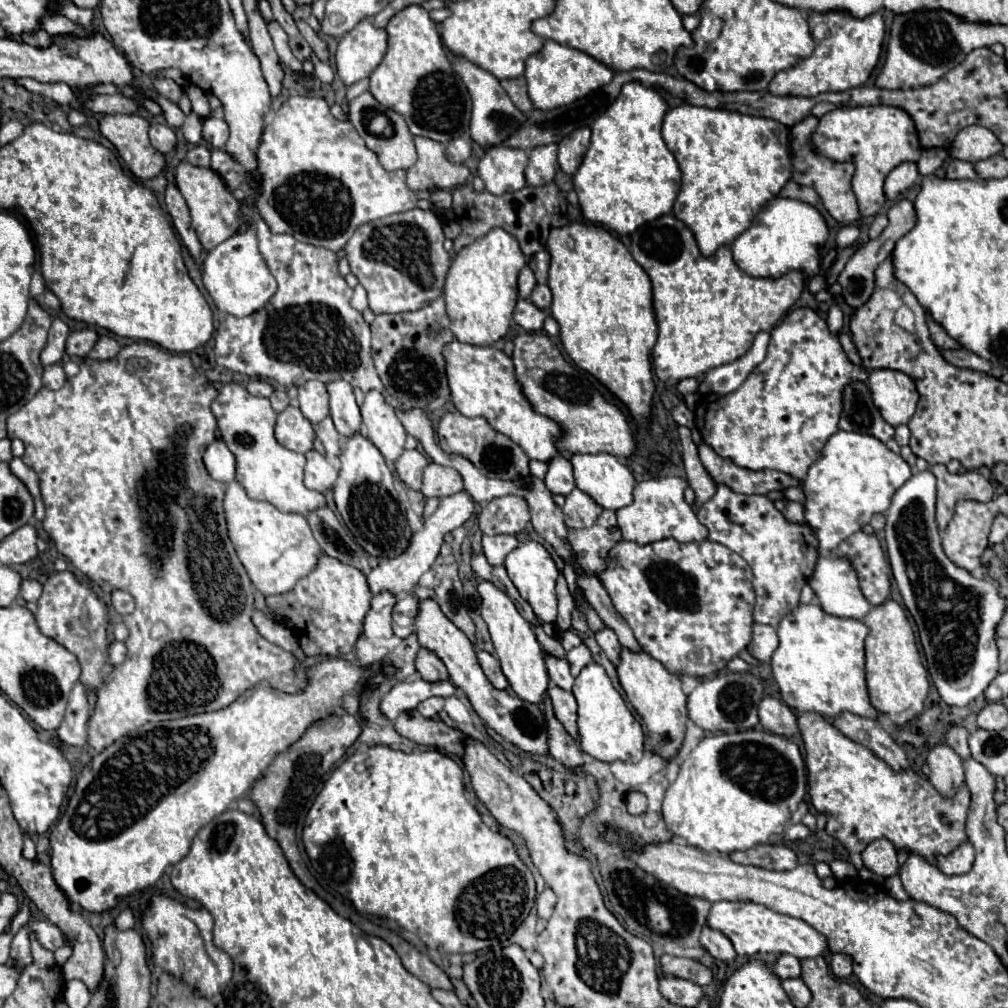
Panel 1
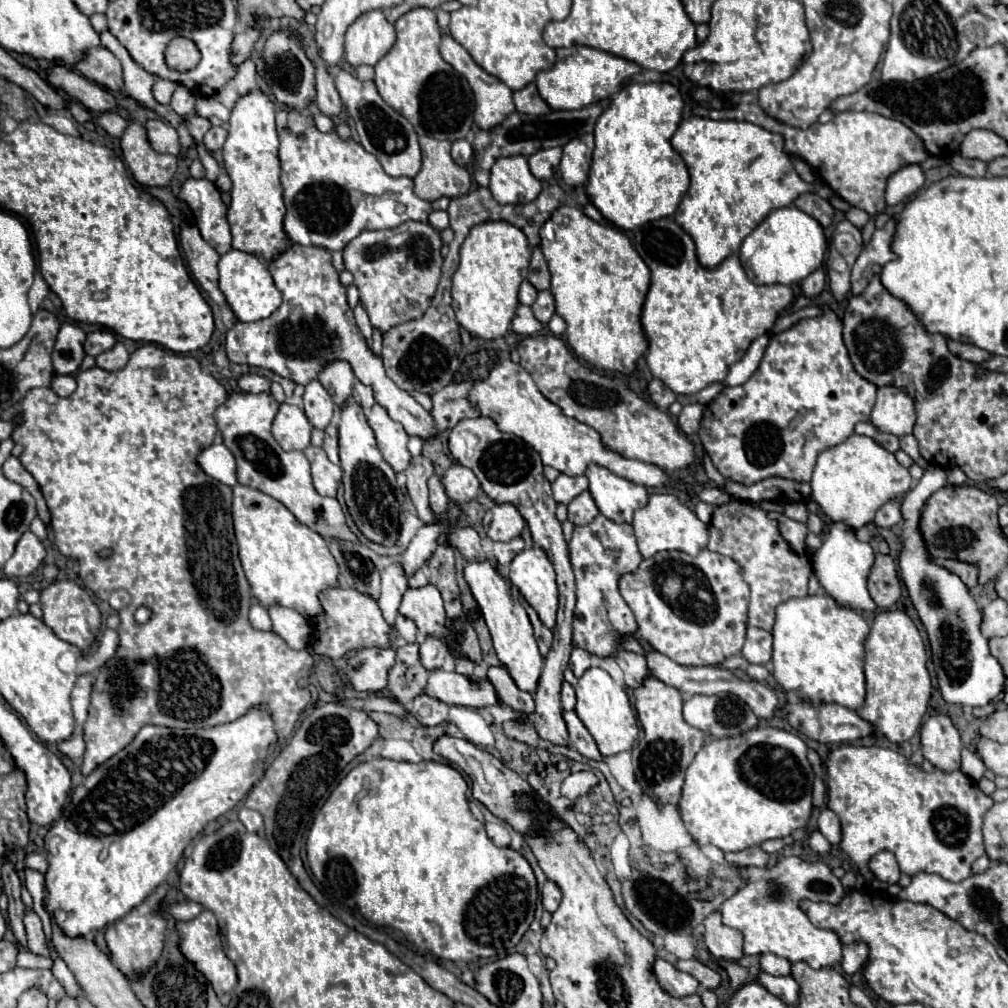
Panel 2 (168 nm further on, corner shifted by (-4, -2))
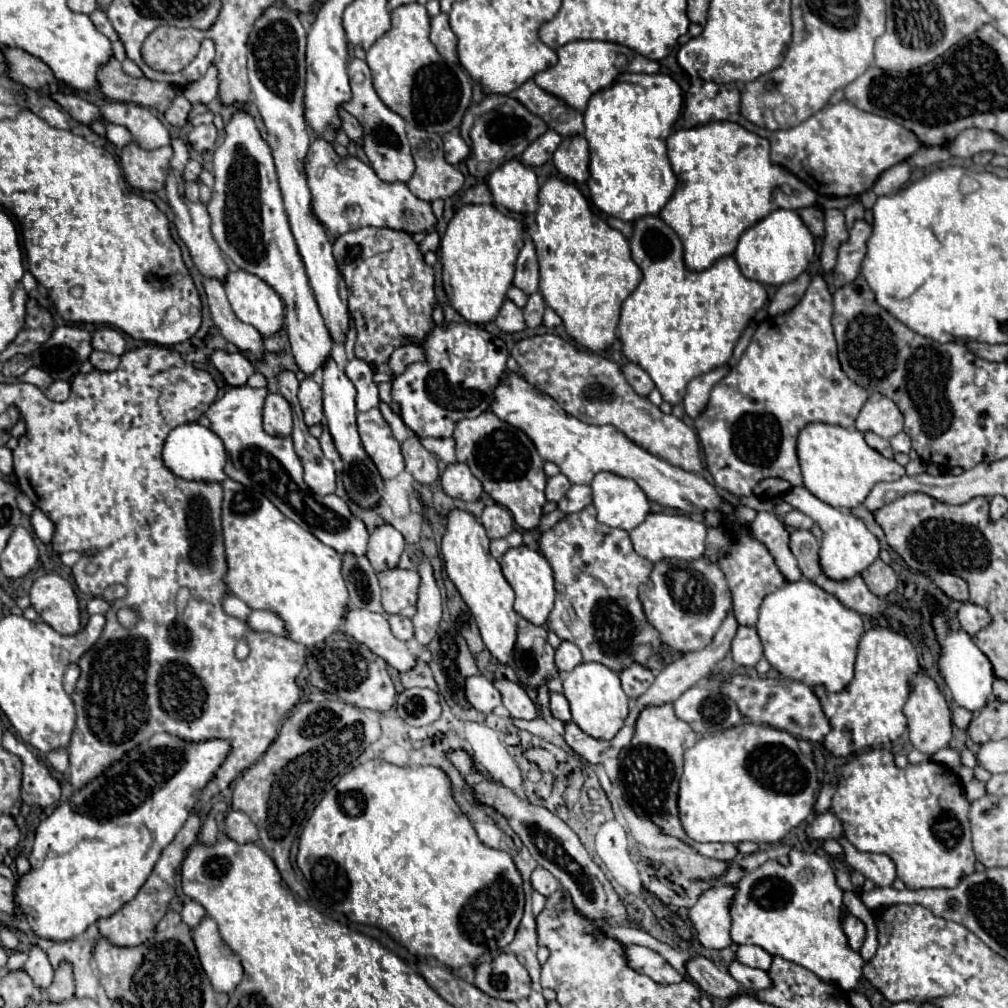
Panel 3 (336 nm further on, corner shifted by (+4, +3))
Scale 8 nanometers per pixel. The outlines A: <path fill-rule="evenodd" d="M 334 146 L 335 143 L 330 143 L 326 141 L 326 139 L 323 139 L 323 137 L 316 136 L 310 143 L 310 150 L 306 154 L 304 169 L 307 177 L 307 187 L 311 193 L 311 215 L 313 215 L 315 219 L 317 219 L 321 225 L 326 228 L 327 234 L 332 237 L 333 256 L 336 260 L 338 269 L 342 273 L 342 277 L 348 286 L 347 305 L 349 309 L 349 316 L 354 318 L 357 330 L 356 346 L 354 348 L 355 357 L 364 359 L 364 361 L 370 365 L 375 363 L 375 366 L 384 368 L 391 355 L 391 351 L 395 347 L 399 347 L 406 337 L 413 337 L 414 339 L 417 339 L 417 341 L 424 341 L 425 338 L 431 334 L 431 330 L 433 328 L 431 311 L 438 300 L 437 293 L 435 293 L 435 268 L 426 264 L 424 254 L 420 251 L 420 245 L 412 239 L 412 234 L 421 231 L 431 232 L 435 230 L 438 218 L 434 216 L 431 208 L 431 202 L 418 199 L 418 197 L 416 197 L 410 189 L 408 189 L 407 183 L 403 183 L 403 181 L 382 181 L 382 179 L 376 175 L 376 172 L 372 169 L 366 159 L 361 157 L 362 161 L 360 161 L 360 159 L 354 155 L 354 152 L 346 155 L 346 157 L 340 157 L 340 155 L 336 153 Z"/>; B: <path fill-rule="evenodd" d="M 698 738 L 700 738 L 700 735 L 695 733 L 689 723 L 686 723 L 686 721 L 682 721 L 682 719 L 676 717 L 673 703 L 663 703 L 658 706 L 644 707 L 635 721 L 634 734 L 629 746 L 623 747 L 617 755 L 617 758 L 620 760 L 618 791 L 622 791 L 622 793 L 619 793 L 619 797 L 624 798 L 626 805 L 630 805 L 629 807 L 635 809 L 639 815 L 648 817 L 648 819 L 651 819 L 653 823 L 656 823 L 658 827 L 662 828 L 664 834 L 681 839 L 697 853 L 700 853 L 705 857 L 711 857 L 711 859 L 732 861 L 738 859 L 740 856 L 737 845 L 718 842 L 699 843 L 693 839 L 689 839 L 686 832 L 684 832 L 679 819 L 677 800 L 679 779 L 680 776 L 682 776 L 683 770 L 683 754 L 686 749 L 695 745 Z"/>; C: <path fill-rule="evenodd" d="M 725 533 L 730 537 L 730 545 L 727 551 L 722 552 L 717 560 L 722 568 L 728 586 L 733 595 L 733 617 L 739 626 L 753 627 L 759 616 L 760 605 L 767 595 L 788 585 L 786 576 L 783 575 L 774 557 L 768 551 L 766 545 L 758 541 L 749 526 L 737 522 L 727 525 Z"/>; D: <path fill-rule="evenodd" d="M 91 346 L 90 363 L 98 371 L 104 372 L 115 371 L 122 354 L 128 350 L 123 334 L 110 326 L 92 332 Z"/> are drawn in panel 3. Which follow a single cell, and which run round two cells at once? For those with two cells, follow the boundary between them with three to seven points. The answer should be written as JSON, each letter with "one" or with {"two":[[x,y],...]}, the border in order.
{"A":{"two":[[411,234],[397,228],[367,225],[354,230],[348,230],[332,239]]},"B":"one","C":"one","D":{"two":[[93,350],[108,350],[120,356]]}}

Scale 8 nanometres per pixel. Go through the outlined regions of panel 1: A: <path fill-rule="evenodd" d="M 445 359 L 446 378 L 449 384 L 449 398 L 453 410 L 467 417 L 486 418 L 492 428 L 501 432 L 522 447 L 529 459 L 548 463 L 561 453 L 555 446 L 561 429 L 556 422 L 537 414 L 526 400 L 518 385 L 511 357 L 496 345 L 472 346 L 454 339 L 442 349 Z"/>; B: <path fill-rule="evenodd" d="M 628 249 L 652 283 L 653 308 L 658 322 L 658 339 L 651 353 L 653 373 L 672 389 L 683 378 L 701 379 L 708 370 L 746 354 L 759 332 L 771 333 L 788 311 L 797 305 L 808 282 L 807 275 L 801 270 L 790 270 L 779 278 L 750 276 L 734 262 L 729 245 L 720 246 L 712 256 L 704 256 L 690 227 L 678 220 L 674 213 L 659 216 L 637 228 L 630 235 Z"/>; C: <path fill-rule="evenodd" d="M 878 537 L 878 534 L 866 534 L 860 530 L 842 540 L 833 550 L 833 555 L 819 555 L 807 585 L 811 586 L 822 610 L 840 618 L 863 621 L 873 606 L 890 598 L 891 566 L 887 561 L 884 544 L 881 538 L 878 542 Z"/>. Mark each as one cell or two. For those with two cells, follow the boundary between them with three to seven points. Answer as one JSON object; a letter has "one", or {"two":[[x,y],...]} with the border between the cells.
{"A":"one","B":"one","C":{"two":[[833,555],[843,557],[853,567],[859,590],[872,606]]}}

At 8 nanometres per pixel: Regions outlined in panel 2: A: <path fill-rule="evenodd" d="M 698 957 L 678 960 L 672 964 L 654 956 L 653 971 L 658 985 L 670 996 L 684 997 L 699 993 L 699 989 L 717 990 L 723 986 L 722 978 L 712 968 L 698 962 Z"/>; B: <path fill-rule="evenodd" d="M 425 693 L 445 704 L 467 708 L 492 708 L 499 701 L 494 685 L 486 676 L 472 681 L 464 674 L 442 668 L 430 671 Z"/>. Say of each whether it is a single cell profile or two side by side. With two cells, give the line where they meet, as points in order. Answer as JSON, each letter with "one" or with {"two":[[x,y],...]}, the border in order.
{"A":{"two":[[674,965],[682,971],[689,973],[698,982],[700,987]]},"B":"one"}

